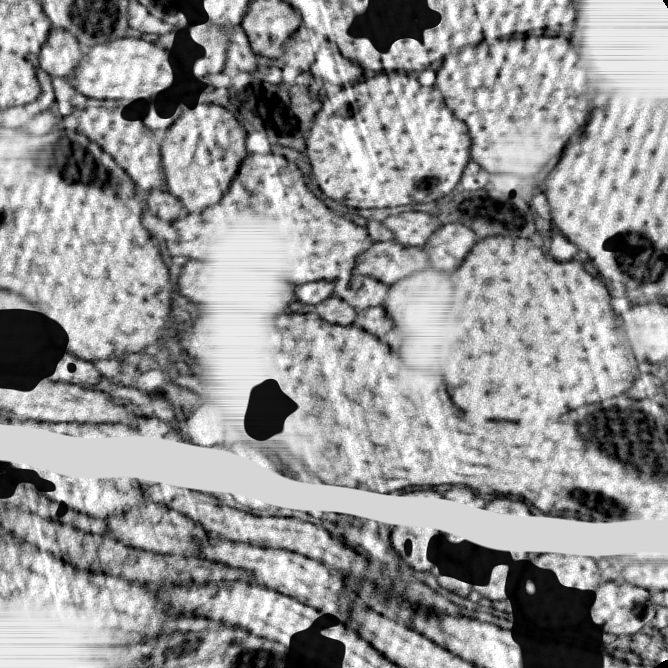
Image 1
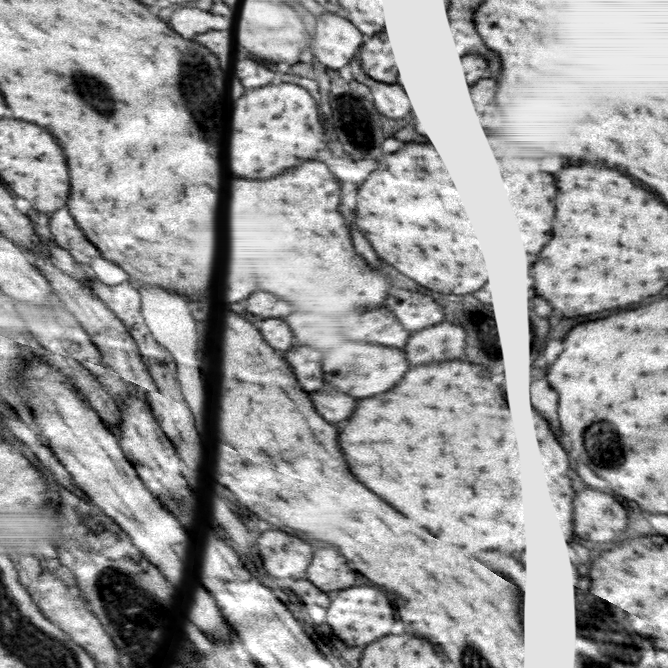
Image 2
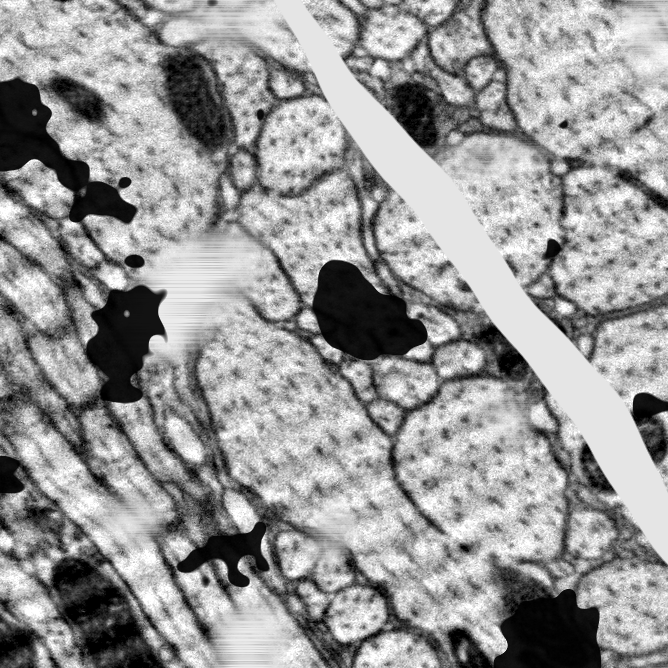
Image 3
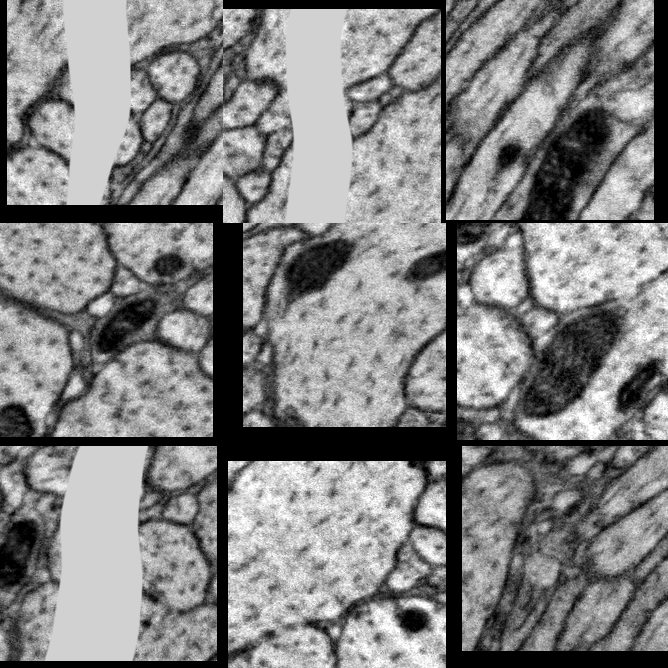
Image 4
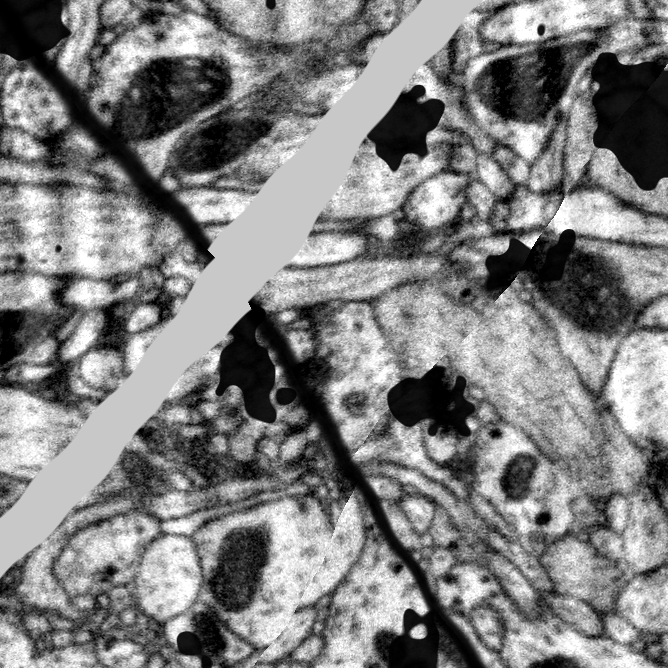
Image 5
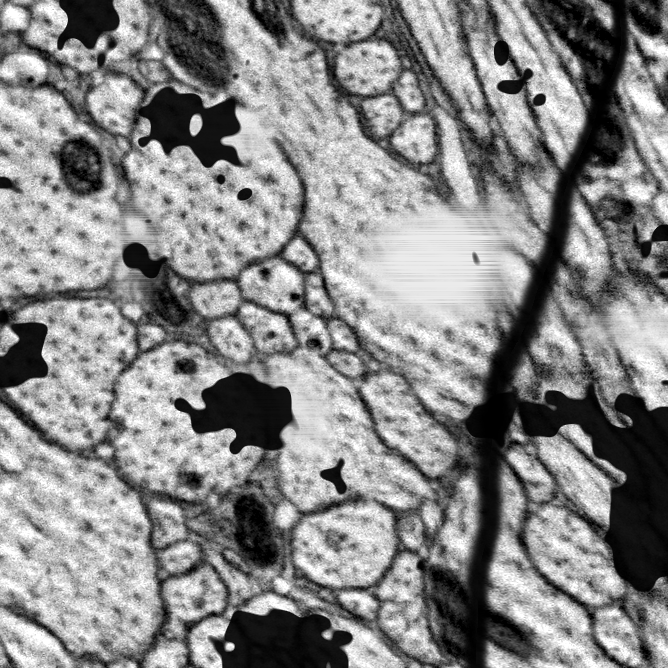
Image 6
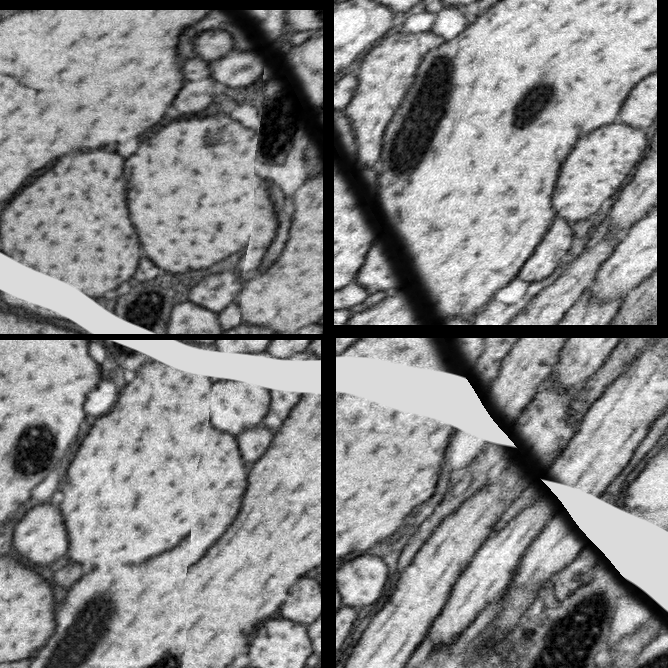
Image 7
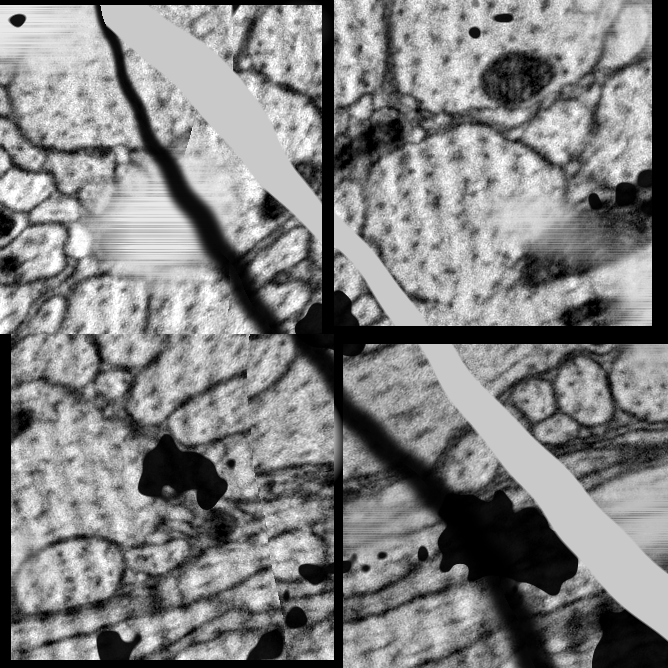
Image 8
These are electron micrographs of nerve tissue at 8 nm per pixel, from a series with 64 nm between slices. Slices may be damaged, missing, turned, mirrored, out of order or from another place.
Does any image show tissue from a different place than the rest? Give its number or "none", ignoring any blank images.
5

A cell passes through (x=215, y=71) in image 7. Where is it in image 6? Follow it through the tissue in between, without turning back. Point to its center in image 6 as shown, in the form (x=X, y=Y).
(x=236, y=583)

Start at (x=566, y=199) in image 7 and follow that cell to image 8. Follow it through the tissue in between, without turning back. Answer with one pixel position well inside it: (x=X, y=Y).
(x=79, y=570)

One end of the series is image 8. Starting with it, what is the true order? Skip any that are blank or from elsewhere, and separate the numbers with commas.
8, 4, 1, 6, 3, 2, 7

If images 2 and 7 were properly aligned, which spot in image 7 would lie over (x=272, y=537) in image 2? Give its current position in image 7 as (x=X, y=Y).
(x=370, y=560)

